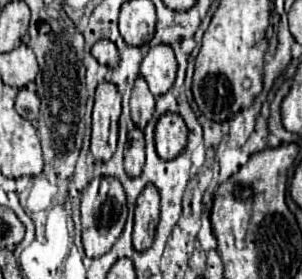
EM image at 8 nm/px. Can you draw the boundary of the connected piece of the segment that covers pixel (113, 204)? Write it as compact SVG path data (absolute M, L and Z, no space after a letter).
M95 178L81 194L81 228L83 228L83 248L89 258L99 258L111 250L119 234L123 232L127 220L125 192L115 178Z

